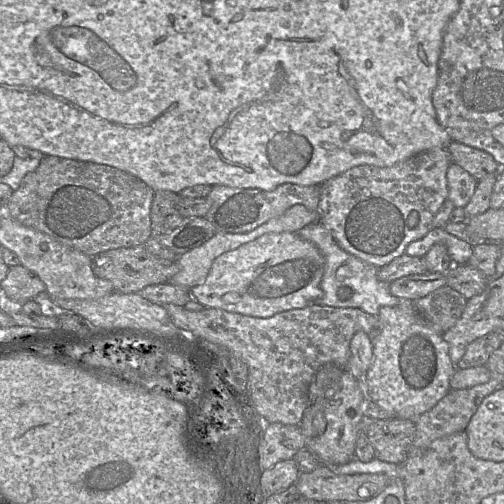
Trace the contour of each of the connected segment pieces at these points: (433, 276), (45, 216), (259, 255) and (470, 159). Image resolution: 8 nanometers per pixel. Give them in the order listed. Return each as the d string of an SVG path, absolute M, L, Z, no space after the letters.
M423 273L399 278L390 283L391 295L403 301L415 301L446 286L446 273Z
M44 155L37 169L26 174L20 186L13 191L8 208L10 216L20 224L93 257L111 249L145 245L152 236L153 197L154 190L150 186L125 171L104 164Z
M268 233L217 257L205 282L190 289L205 308L218 308L256 318L305 308L324 296L320 283L324 257L311 242L297 233Z
M457 141L448 145L452 162L471 174L478 181L490 174L499 174L502 166L488 152Z

